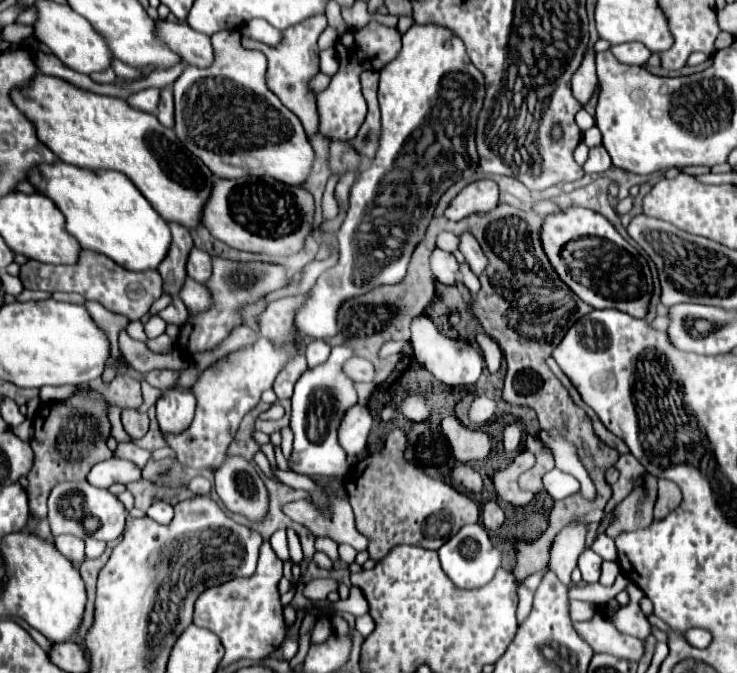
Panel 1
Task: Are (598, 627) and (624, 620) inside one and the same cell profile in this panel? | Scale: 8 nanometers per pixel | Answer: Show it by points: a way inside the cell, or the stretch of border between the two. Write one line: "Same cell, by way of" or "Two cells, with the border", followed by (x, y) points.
Two cells, with the border (607, 615), (618, 631), (644, 641)

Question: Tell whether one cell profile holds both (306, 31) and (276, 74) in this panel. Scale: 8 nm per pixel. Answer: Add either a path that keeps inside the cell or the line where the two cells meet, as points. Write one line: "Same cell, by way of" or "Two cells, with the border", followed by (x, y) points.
Same cell, by way of (296, 42), (287, 80)

